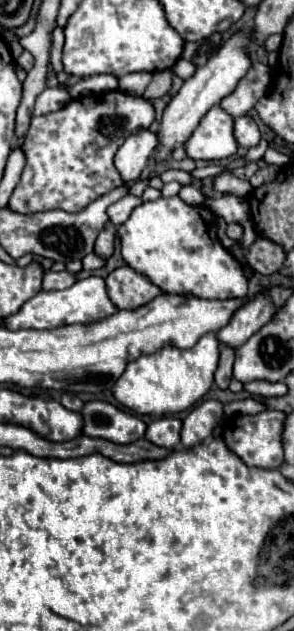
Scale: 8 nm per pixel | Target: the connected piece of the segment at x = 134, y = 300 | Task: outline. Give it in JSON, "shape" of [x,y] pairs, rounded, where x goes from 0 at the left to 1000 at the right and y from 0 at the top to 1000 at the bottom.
{"shape":[[[398,423],[364,436],[364,461],[378,474],[405,483],[405,490],[459,490],[486,480],[507,480],[527,468],[548,464],[507,442],[459,433],[446,423]]]}

